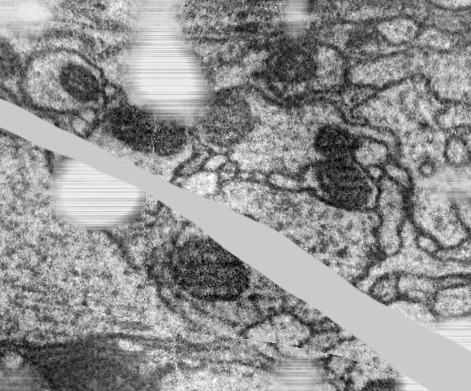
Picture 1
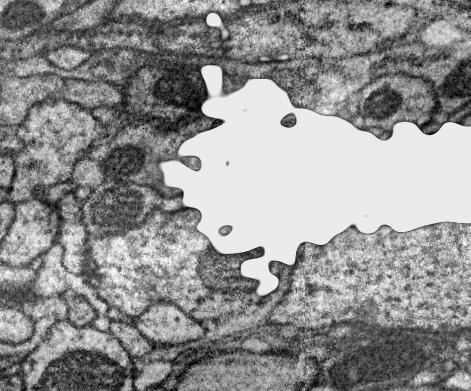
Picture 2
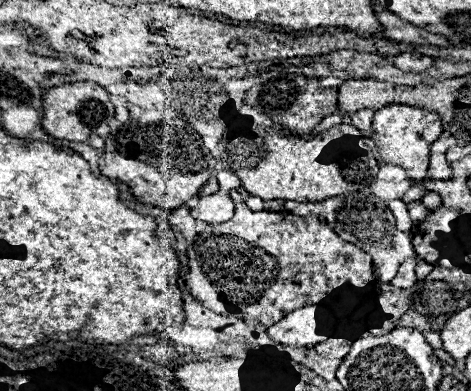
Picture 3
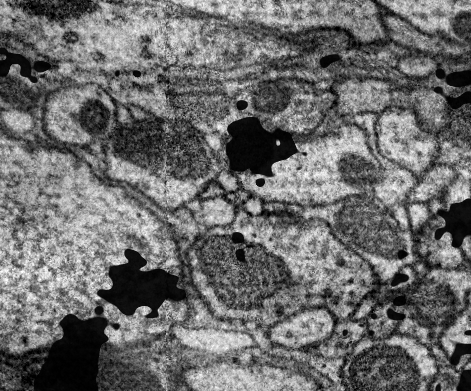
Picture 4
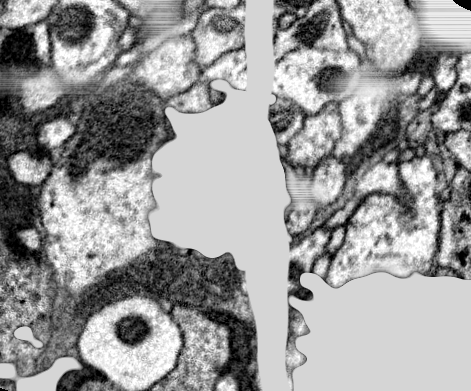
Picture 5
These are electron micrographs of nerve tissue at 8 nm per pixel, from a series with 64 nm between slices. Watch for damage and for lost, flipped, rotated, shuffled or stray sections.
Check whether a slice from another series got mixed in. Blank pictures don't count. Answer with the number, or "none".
5

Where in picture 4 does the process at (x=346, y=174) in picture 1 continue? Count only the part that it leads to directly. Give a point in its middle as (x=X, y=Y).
(x=363, y=224)

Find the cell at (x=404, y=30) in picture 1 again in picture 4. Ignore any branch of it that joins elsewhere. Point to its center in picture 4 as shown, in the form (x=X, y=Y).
(x=419, y=67)

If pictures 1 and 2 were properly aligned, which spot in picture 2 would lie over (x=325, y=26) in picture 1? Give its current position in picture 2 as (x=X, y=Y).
(x=140, y=49)

